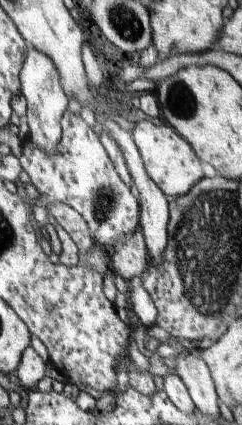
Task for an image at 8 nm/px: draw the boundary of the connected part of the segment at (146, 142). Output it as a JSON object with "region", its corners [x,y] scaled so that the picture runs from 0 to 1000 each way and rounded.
{"region":[[[607,278],[591,280],[558,294],[541,318],[595,381],[603,409],[694,466],[769,456],[847,416],[822,367],[785,348],[789,336],[752,325],[719,301],[702,301],[690,287],[669,285],[645,301],[645,292],[628,292]]]}

